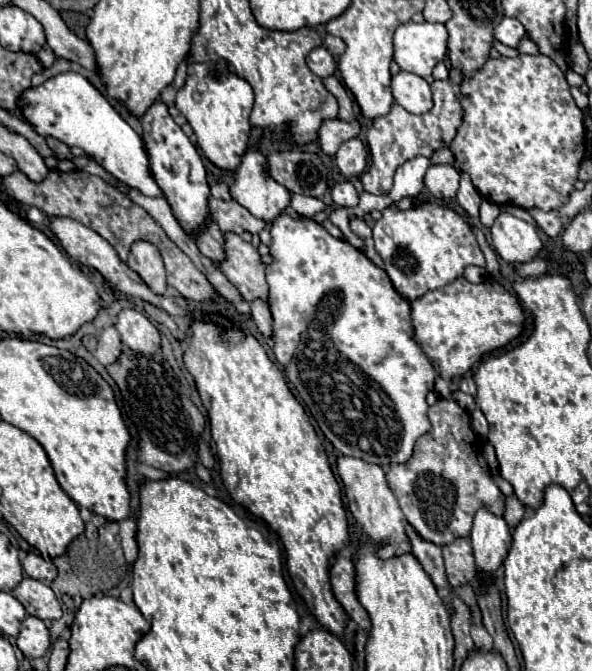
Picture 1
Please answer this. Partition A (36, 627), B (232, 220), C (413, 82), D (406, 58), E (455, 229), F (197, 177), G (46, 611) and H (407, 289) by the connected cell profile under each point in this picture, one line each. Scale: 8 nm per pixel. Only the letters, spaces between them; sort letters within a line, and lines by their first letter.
A
B
C
D
E H
F
G

